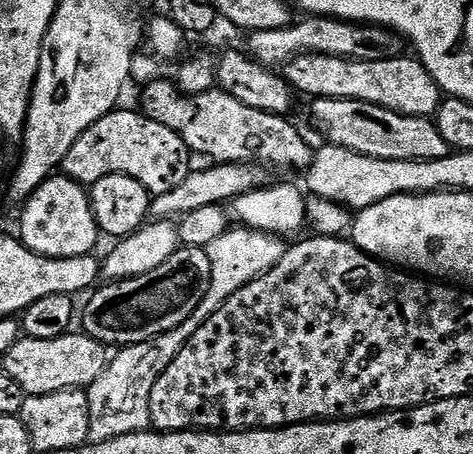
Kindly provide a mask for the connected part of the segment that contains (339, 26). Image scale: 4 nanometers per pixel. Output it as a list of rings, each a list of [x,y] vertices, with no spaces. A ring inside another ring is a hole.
[[[305,16],[303,19],[278,31],[258,31],[247,38],[247,52],[261,65],[283,67],[303,53],[317,53],[341,57],[347,61],[385,61],[399,57],[406,45],[400,34],[378,25],[358,25],[355,21],[339,21],[337,17]],[[304,20],[304,21],[300,21]]]

